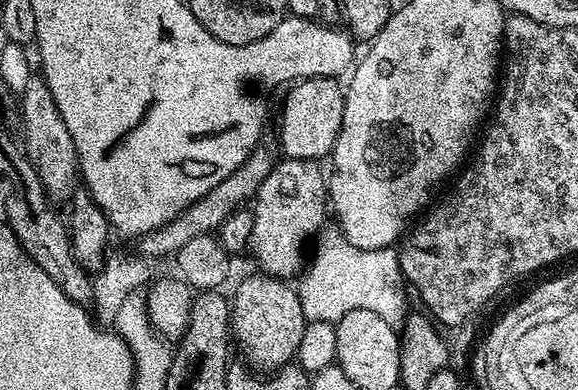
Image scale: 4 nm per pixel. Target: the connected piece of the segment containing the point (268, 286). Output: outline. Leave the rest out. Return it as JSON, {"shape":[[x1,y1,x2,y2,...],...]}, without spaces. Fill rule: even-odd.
{"shape":[[263,273,255,274,246,276,237,285,236,292,230,295,230,335,235,342,236,339,240,342,240,347,244,350,245,355,243,358,249,364,257,363,258,366,264,367,260,369,283,367,284,364,296,359,296,351,300,347,306,322,302,307,299,305,297,288,283,278]]}

